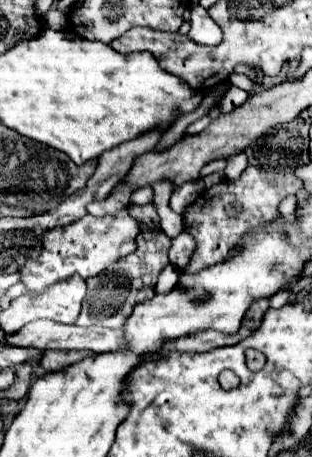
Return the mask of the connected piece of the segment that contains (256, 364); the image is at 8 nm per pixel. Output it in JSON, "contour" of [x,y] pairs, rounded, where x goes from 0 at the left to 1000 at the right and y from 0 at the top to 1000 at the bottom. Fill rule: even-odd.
{"contour":[[[798,764],[792,768],[792,803],[804,807],[804,812],[830,812],[849,799],[849,781],[837,777],[837,770],[817,764]]]}

